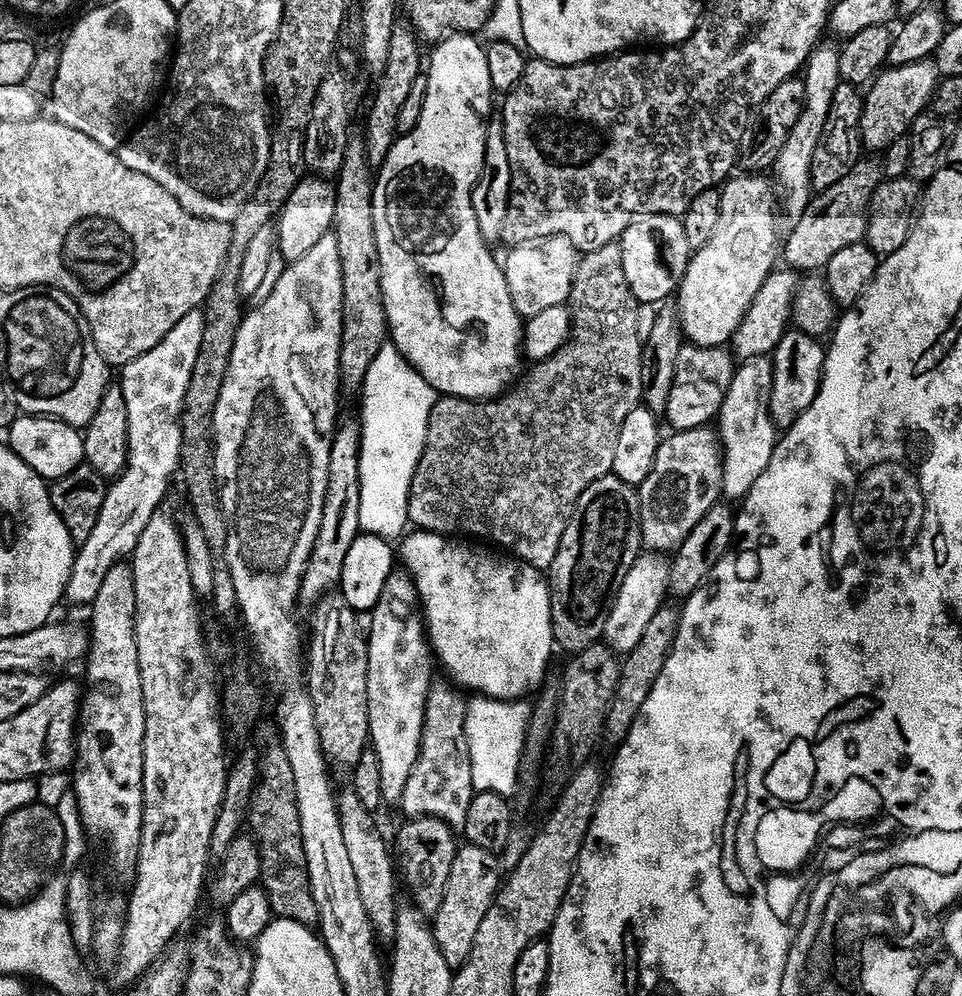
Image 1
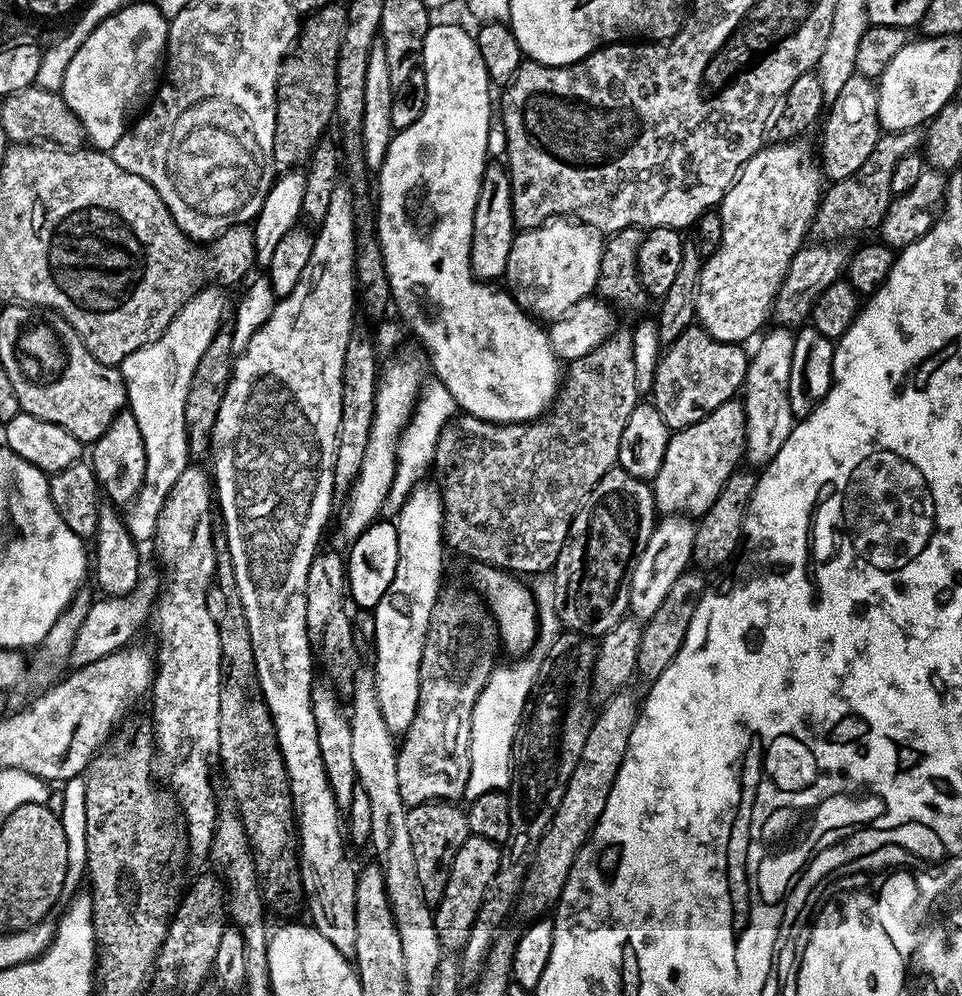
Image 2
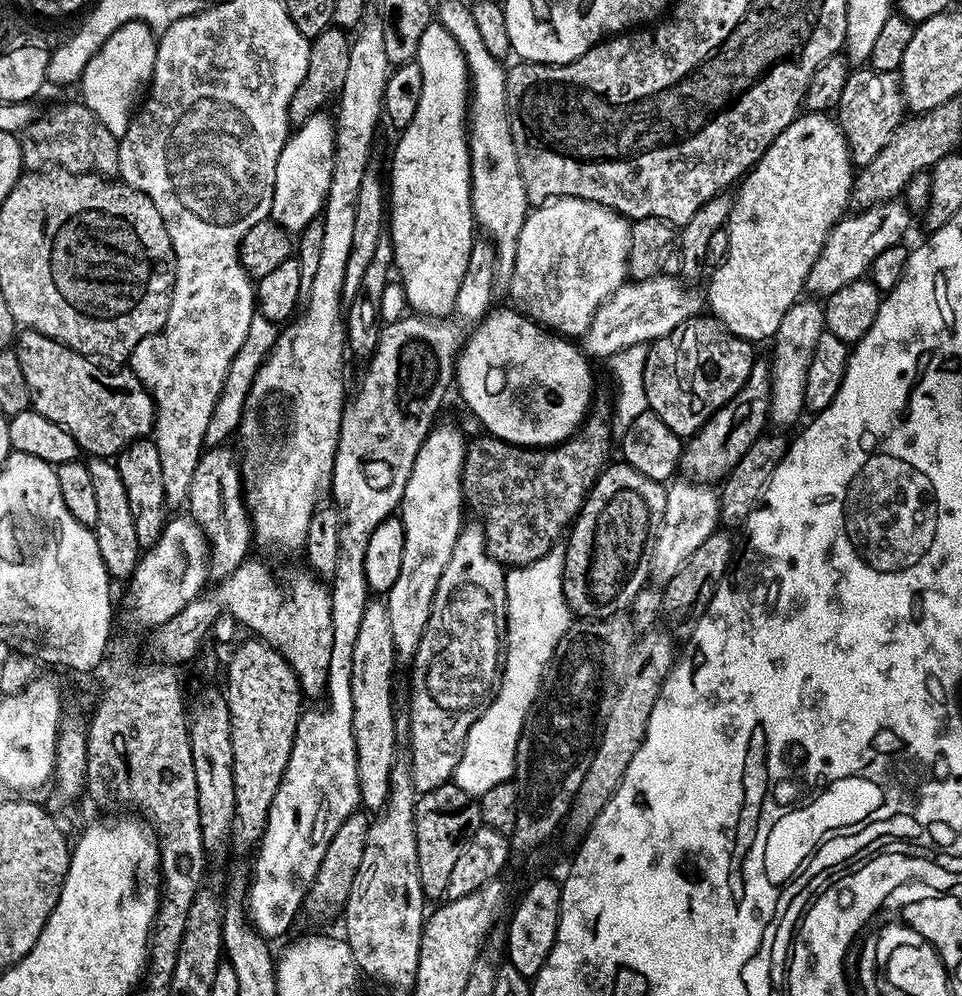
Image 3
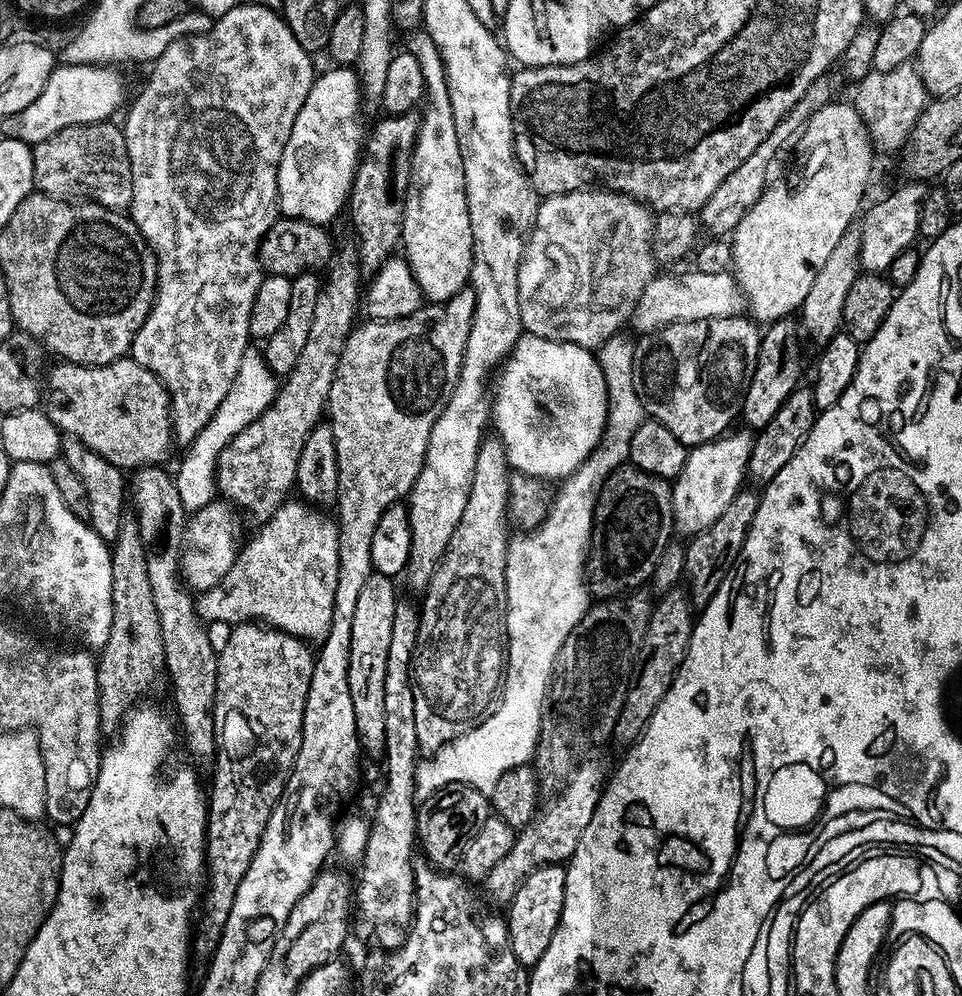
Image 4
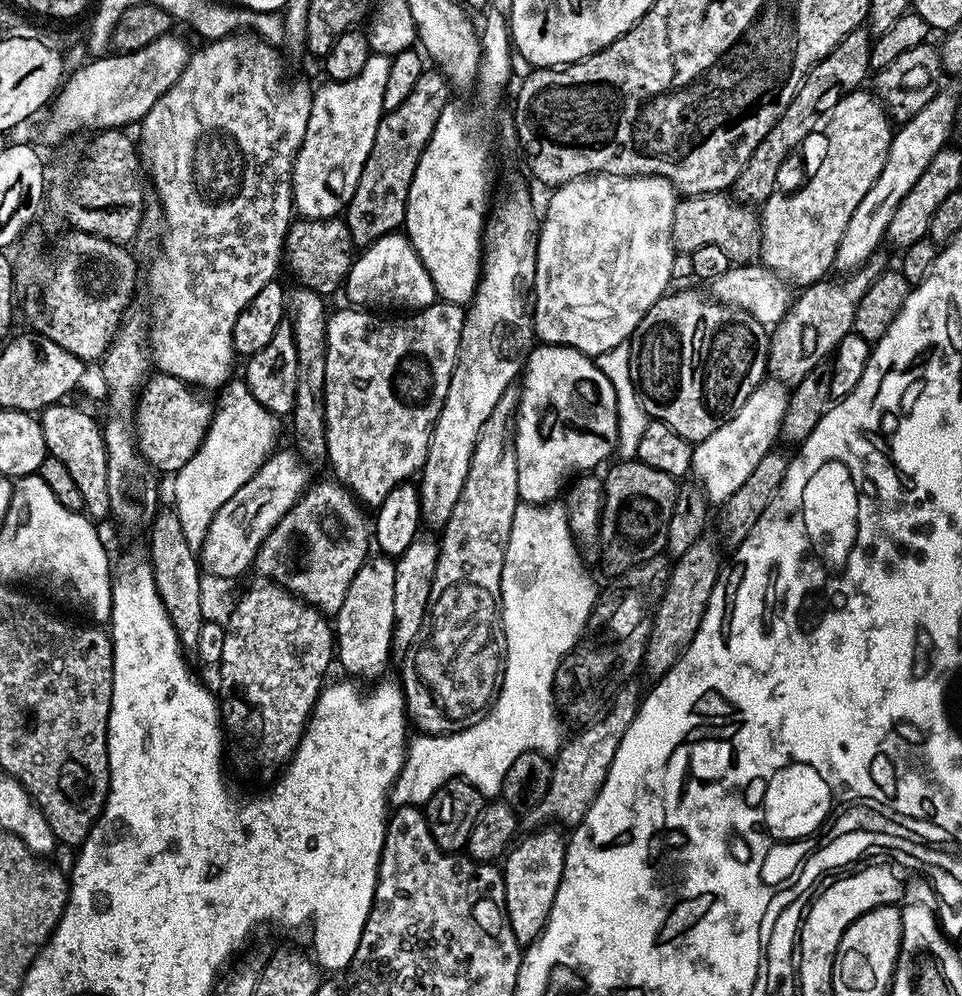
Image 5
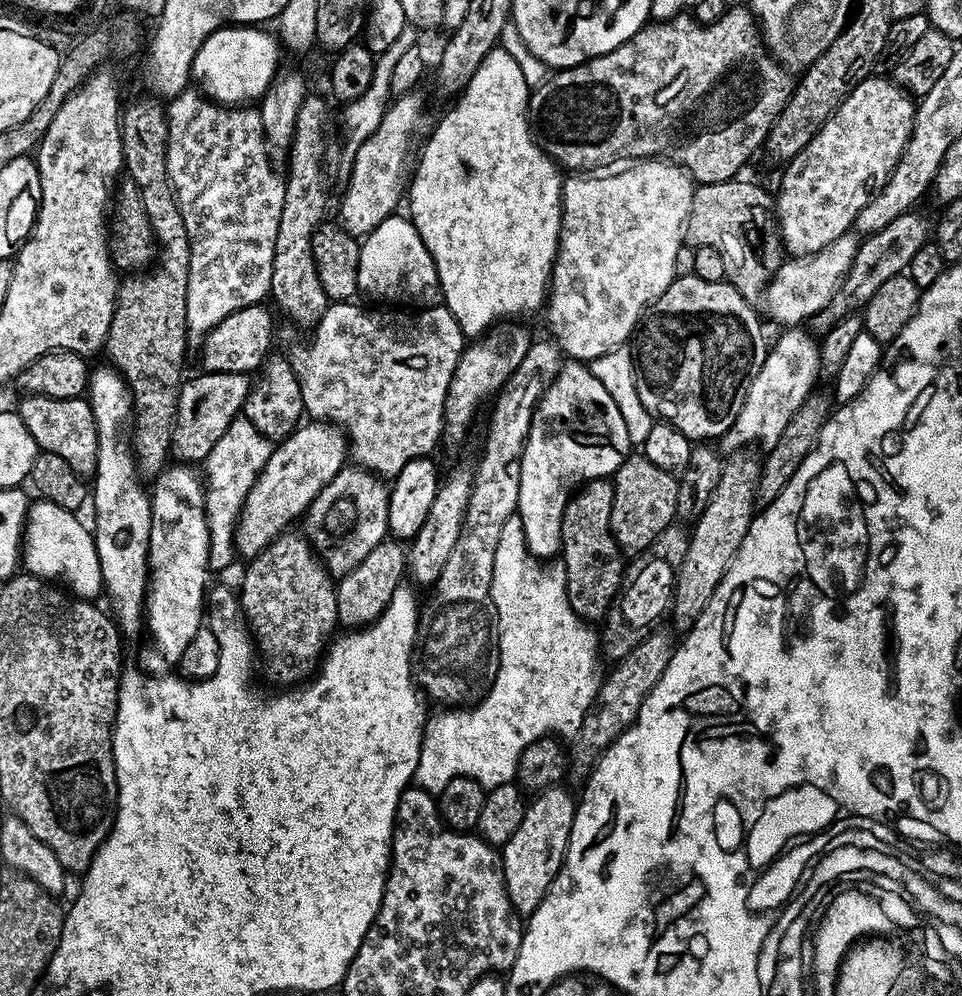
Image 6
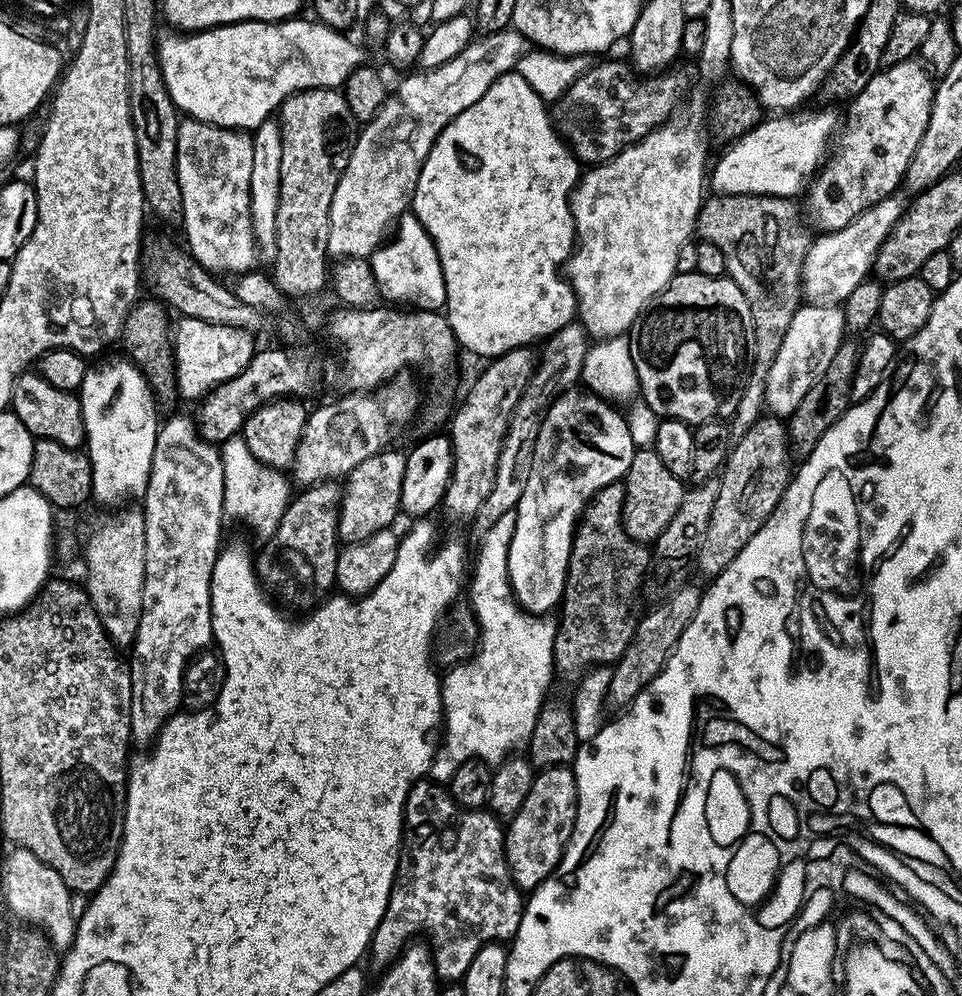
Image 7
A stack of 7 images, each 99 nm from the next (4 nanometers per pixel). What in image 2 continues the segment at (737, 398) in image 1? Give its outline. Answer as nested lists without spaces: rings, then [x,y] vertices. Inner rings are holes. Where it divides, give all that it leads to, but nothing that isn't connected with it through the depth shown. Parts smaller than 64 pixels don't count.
[[[776,326],[773,329],[773,332],[757,346],[756,353],[751,353],[742,389],[744,451],[747,462],[757,466],[763,466],[776,457],[794,427],[790,381],[796,338],[787,327]]]

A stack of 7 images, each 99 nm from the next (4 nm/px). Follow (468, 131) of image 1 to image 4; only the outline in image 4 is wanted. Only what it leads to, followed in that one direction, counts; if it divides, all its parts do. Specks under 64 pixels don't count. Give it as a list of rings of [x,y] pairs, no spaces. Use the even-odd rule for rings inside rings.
[[[421,40],[414,41],[410,45],[410,51],[421,63],[428,109],[423,109],[420,118],[416,149],[412,155],[412,177],[408,183],[408,196],[404,200],[402,256],[408,261],[425,297],[432,302],[443,302],[458,294],[469,283],[472,235],[464,189],[464,171],[458,138],[454,134],[454,118],[450,110],[444,65],[440,62],[440,55],[434,50],[429,51],[425,41]],[[521,334],[516,345],[513,346],[511,352],[504,359],[503,364],[500,365],[495,380],[494,391],[490,396],[490,420],[493,425],[496,423],[495,435],[504,444],[509,469],[515,470],[521,476],[538,476],[545,482],[553,482],[552,480],[560,482],[576,472],[580,463],[596,448],[596,443],[602,438],[604,427],[608,421],[608,395],[606,394],[606,382],[600,369],[599,359],[589,349],[577,344],[567,344],[561,340]]]

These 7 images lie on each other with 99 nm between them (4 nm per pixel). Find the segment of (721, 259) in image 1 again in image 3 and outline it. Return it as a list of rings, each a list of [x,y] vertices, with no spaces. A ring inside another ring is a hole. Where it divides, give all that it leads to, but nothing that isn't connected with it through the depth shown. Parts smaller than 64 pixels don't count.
[[[805,111],[774,138],[760,161],[743,177],[740,193],[735,193],[726,225],[730,238],[728,259],[713,271],[712,281],[711,276],[707,281],[707,307],[712,307],[711,315],[728,331],[749,342],[775,337],[786,310],[801,299],[810,266],[820,257],[828,232],[849,211],[853,179],[854,165],[844,132],[829,113]]]

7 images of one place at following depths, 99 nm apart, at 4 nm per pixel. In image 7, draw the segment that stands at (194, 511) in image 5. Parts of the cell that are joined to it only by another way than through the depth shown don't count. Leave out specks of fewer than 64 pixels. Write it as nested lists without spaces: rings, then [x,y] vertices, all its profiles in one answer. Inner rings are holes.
[[[240,434],[223,441],[220,457],[224,475],[225,517],[229,521],[241,520],[242,523],[249,524],[256,531],[260,542],[267,542],[274,534],[274,530],[278,530],[278,522],[282,522],[282,514],[286,514],[286,506],[294,495],[289,477],[277,468],[258,462],[258,458],[254,458],[250,446],[246,446],[243,435]]]

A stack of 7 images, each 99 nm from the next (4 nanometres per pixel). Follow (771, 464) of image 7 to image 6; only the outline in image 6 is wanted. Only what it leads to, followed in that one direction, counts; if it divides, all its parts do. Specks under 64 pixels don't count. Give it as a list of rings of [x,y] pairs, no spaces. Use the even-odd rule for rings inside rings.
[[[737,450],[725,459],[724,473],[718,478],[718,486],[714,489],[714,498],[702,510],[702,514],[691,525],[688,538],[688,549],[686,558],[682,558],[682,566],[676,575],[676,589],[672,591],[672,606],[670,617],[676,623],[675,631],[680,634],[687,633],[688,629],[696,625],[696,620],[706,610],[710,598],[714,598],[714,590],[722,582],[726,570],[732,565],[732,560],[738,554],[738,546],[742,546],[742,538],[746,538],[746,530],[750,526],[753,516],[758,511],[756,499],[756,487],[760,481],[760,470],[762,467],[761,457],[755,456],[752,450]]]

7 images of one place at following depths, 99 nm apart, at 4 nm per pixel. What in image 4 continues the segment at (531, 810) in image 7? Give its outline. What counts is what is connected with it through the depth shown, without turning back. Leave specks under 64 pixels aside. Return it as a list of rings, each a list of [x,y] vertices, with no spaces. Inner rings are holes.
[[[547,864],[535,868],[518,886],[518,894],[506,906],[508,937],[510,950],[514,950],[514,958],[522,962],[526,969],[533,969],[546,954],[546,946],[550,946],[550,938],[554,938],[554,930],[558,930],[562,918],[562,906],[566,902],[566,868],[564,864]]]

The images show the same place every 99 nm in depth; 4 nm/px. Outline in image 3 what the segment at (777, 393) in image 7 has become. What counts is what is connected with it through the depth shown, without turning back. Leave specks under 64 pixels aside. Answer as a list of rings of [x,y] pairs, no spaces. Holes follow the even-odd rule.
[[[687,478],[669,483],[666,488],[666,510],[662,514],[654,542],[651,583],[656,586],[668,584],[670,578],[674,578],[677,567],[688,561],[690,554],[694,554],[694,550],[698,550],[698,546],[702,546],[702,542],[706,542],[706,538],[717,531],[719,524],[720,497],[715,487],[698,484]]]

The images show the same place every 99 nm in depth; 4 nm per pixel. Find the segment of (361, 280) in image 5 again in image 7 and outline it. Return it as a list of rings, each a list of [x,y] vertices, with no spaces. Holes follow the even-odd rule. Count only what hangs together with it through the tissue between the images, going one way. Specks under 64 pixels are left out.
[[[411,214],[399,217],[395,228],[396,237],[392,241],[389,239],[381,243],[370,257],[374,278],[381,293],[387,299],[388,296],[392,299],[389,301],[412,310],[440,312],[444,308],[446,286],[442,278],[442,266],[438,262],[438,254],[430,234],[426,234],[422,222],[418,222],[418,218]]]

